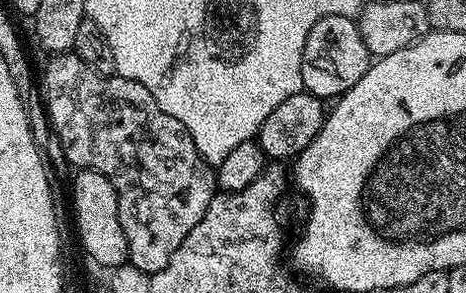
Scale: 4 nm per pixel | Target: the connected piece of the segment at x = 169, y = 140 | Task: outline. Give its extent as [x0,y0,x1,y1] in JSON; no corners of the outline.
[43,51,215,274]

